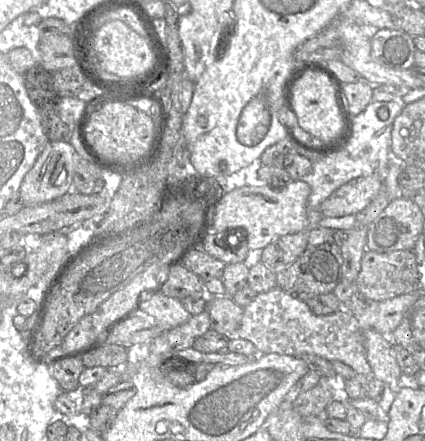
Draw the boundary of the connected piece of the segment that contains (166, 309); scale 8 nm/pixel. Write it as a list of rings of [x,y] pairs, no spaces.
[[[162,292],[143,300],[136,314],[140,312],[153,317],[162,327],[162,332],[177,327],[191,317],[180,299],[166,296]]]

